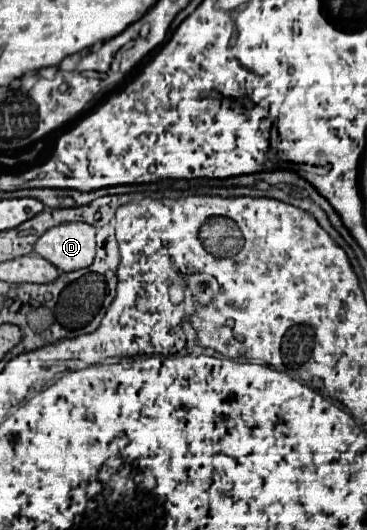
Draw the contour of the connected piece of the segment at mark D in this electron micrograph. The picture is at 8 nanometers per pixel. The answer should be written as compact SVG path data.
M83 222L55 226L37 240L35 254L55 264L59 272L87 268L95 258L95 228Z

